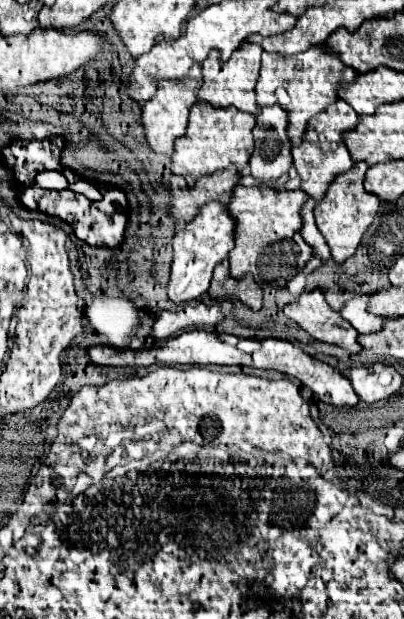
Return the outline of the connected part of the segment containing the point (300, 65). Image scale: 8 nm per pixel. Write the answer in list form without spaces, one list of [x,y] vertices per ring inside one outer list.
[[[313,46],[303,54],[295,56],[279,56],[279,54],[267,54],[261,56],[261,72],[255,86],[257,94],[257,108],[265,106],[281,106],[287,110],[287,136],[291,142],[303,140],[303,134],[307,130],[307,122],[323,112],[331,102],[337,100],[337,86],[343,82],[353,82],[357,72],[353,68],[347,68],[339,58],[327,54],[323,46]]]

